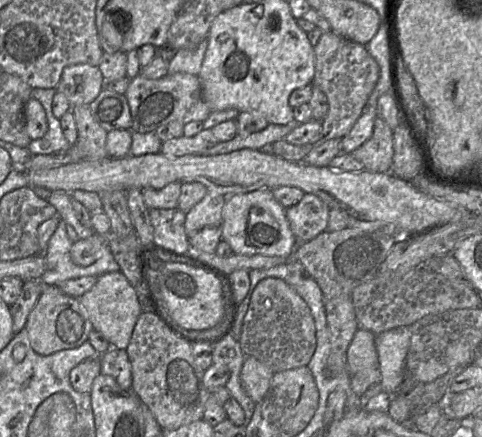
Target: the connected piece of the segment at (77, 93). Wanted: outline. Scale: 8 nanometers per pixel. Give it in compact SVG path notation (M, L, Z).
M74 64L63 69L55 89L66 96L72 107L89 105L100 94L103 80L104 77L97 66Z

